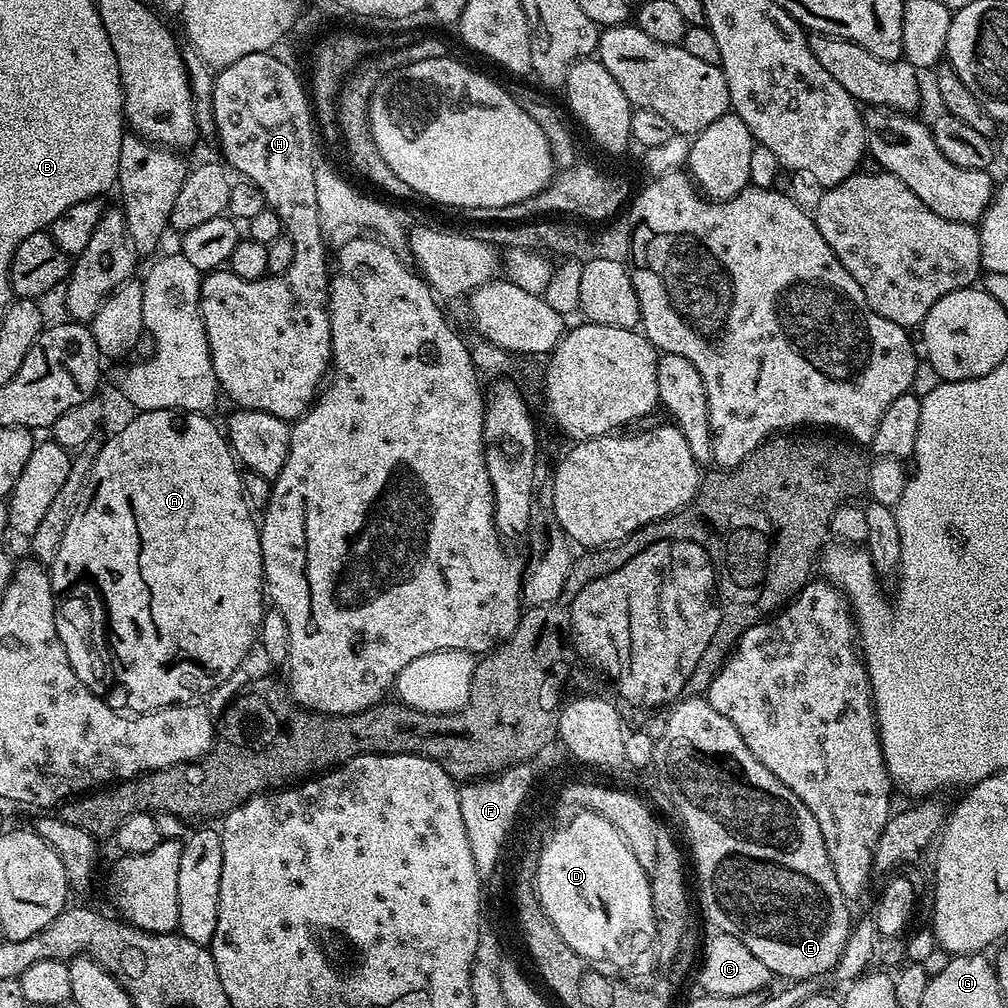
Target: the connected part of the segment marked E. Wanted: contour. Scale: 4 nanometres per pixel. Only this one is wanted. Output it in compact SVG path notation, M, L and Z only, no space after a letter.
M693 698L690 700L681 700L669 711L669 725L666 728L666 734L662 738L654 741L656 749L652 755L652 764L656 772L660 775L660 780L664 783L664 788L668 791L668 796L672 799L672 804L676 807L676 812L680 815L680 820L684 823L684 832L688 835L688 844L692 847L692 856L690 852L690 860L696 863L696 880L700 883L700 904L704 907L704 916L713 924L713 929L730 934L734 938L738 938L738 942L742 942L742 946L746 946L746 950L750 950L750 954L754 954L754 958L758 958L758 962L762 962L762 966L768 968L769 973L780 976L792 976L788 978L812 978L808 976L824 976L833 971L836 963L842 958L844 947L848 945L848 936L852 933L854 927L854 915L850 909L850 901L844 897L842 890L838 887L838 878L834 878L834 866L830 866L830 854L826 850L826 842L822 838L822 830L818 830L818 822L814 818L814 814L810 814L810 810L806 810L806 806L798 798L798 794L794 794L794 790L790 790L786 786L782 786L782 782L778 782L778 778L774 778L774 774L770 774L770 770L766 770L766 766L762 766L762 762L758 762L758 758L754 758L754 754L750 754L750 750L746 746L746 742L742 742L742 734L738 734L738 730L734 730L734 722L730 722L730 718L722 718L722 714L718 714L718 710L714 710L714 706L710 706L707 699Z

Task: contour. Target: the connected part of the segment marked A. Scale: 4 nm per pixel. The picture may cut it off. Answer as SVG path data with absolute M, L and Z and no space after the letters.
M163 408L162 410L150 410L149 412L137 411L136 417L129 422L125 428L120 428L112 437L107 441L106 439L101 443L100 452L96 455L96 461L92 464L92 475L90 477L90 491L87 493L86 499L77 508L76 513L70 518L70 526L66 526L66 534L62 534L62 546L58 546L56 551L56 557L52 559L50 565L50 575L52 578L52 591L57 594L67 593L75 584L80 584L83 580L92 580L92 584L97 588L99 599L102 601L103 611L106 613L106 624L110 629L108 632L107 647L112 648L112 652L116 655L116 660L120 665L117 666L116 672L114 671L115 679L118 684L128 691L128 704L133 713L140 714L145 710L151 709L152 704L152 688L160 687L165 688L166 691L172 692L177 688L180 692L203 692L208 694L213 688L218 687L225 682L235 671L239 670L245 663L243 661L248 656L248 651L253 647L254 649L258 644L258 637L260 635L260 627L262 626L262 618L266 611L266 585L264 582L264 563L262 562L262 546L260 545L260 530L257 521L252 521L252 515L254 515L253 509L250 507L250 501L244 494L244 478L242 475L241 465L238 463L233 450L232 445L229 444L227 435L211 420L211 415L203 412L185 412L183 414L177 414L173 409Z

